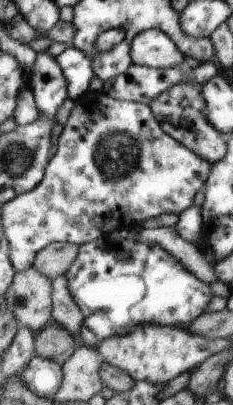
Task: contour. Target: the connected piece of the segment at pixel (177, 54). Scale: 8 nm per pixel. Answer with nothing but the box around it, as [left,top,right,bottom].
[131,29,183,69]

